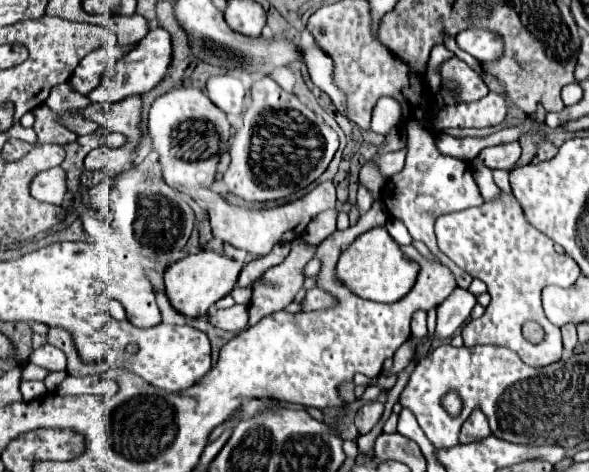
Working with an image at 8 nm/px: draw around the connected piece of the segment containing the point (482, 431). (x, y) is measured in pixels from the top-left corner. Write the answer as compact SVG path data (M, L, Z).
M474 410L462 426L462 444L474 442L474 438L486 438L486 436L490 436L488 418L484 416L484 412Z

